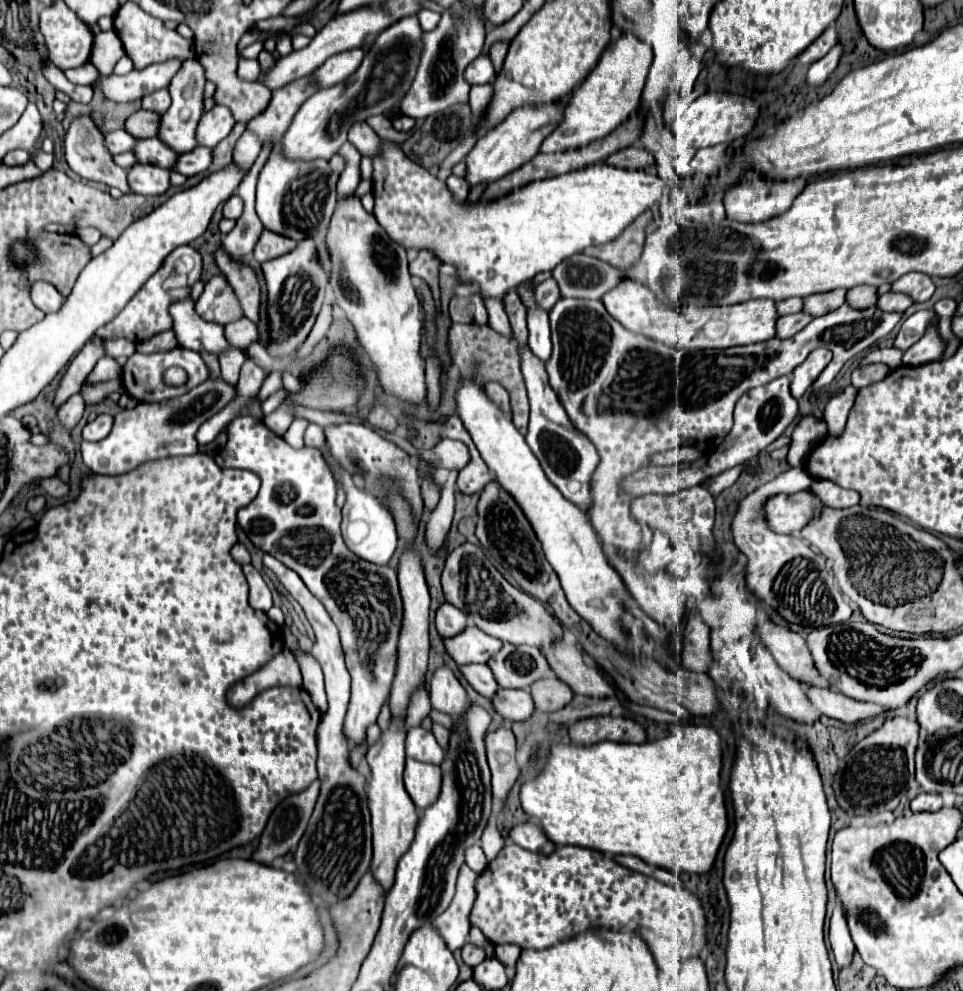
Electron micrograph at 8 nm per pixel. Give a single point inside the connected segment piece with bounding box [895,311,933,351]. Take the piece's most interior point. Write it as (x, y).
(913, 329)

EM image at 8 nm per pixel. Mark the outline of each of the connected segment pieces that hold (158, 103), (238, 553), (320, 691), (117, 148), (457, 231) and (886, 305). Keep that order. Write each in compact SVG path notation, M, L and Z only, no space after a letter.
M159 89L159 91L143 97L143 109L159 113L159 115L163 115L169 109L169 105L171 105L171 97L169 97L167 89Z
M237 543L237 545L231 549L231 555L233 555L233 559L235 559L239 565L251 563L251 555L249 555L249 551L247 551L241 543Z
M295 651L295 661L301 667L305 691L309 695L325 695L325 689L323 689L323 673L321 673L319 663L313 657L309 657L307 653L303 653L303 651Z
M113 129L103 133L105 137L105 145L107 149L115 155L115 153L123 153L123 151L131 151L135 145L135 137L131 137L125 129Z
M383 141L381 155L373 159L373 169L373 215L391 241L403 245L405 249L431 251L441 263L455 267L457 279L461 283L477 283L479 295L483 299L503 297L503 293L515 289L519 283L535 277L537 273L553 271L557 263L571 257L573 253L581 253L589 245L613 241L643 211L659 207L663 201L667 201L667 193L673 187L673 181L661 179L647 171L627 171L607 163L595 163L567 175L531 181L531 185L515 189L511 197L499 197L499 201L491 201L491 205L479 205L479 201L457 203L445 181L437 179L421 165L409 161L395 143Z
M889 291L889 293L885 293L885 295L879 297L879 303L877 305L883 311L899 311L899 313L903 313L905 309L909 309L913 305L913 301L911 301L911 297L903 295L903 293Z

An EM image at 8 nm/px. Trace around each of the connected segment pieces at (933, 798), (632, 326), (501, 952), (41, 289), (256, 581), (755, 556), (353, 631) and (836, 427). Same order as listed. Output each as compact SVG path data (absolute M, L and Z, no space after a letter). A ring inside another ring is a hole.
M921 793L911 801L911 811L939 811L943 805L941 795L937 793Z
M631 279L621 281L601 299L607 311L629 331L655 339L675 349L727 349L735 345L751 345L775 337L777 303L771 299L751 299L729 307L687 307L687 317L663 305L647 287Z
M497 945L495 947L495 957L499 957L499 961L503 961L503 965L509 969L515 967L519 953L521 953L521 949L517 945Z
M37 281L35 285L31 285L31 293L29 295L31 295L33 305L39 307L43 313L53 313L63 303L61 293L53 285L49 285L45 281Z
M243 567L243 573L249 581L249 605L253 609L261 609L261 611L269 611L273 605L272 594L267 587L267 583L263 581L261 573L255 567Z
M792 467L774 480L757 488L739 501L735 517L731 521L733 541L747 557L747 587L749 591L773 607L787 623L803 627L829 627L845 623L851 617L851 607L839 587L833 573L817 569L817 555L801 539L791 535L779 535L769 529L763 516L763 506L768 498L784 493L794 494L806 490L813 479L803 467Z
M245 415L237 417L231 423L231 437L227 445L214 455L215 463L221 468L247 469L259 475L261 489L259 495L237 513L237 521L255 547L279 559L283 565L293 569L309 589L319 589L319 601L325 605L333 623L339 629L345 663L353 679L351 703L343 723L343 735L361 745L365 741L365 731L373 725L381 713L381 707L389 699L391 683L395 677L395 649L399 641L399 621L403 619L403 601L399 597L397 573L387 565L373 565L359 559L355 553L347 549L343 543L339 525L341 525L341 509L335 505L335 479L319 453L319 449L301 447L293 449L283 437L273 433L263 421Z
M847 385L839 395L831 397L831 401L825 405L823 419L825 419L827 427L829 427L829 433L839 435L843 431L847 415L849 415L849 409L855 403L855 397L857 397L857 389L853 385Z

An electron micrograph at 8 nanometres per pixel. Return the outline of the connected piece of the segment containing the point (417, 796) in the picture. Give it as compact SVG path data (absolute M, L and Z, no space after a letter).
M407 759L405 789L413 799L417 811L423 811L427 809L427 805L435 803L435 797L439 797L439 785L441 785L441 769L437 765Z

